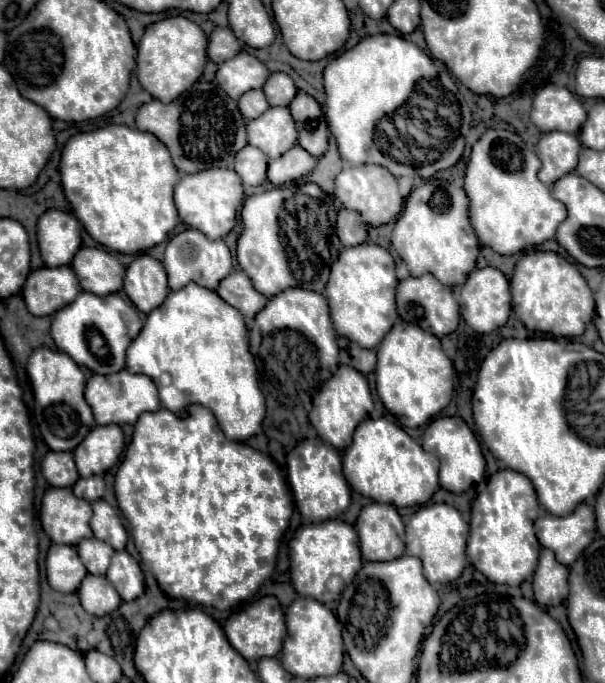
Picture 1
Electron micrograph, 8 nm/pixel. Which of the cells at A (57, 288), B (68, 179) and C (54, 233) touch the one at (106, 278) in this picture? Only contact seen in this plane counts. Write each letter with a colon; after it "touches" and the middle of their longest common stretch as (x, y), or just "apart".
A: touches (76, 277)
B: touches (108, 250)
C: touches (74, 254)

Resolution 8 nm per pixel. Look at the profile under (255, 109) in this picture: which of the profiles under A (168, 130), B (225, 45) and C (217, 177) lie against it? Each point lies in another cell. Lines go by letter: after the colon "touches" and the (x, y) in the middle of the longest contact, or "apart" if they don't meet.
A: touches (240, 110)
B: apart
C: apart

